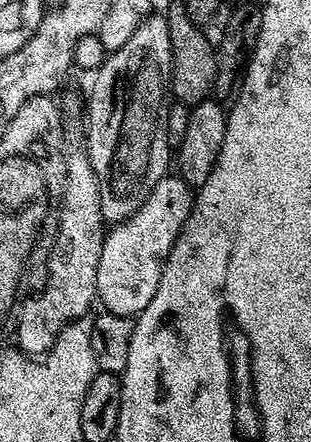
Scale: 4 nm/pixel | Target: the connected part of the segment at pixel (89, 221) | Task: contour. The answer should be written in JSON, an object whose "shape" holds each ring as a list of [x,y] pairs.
{"shape":[[[82,150],[70,152],[67,177],[63,185],[59,213],[59,232],[50,244],[51,256],[47,259],[47,288],[40,295],[18,304],[18,350],[28,357],[43,357],[50,351],[57,337],[70,323],[88,314],[91,302],[97,296],[97,261],[101,249],[105,224],[101,213],[101,189],[93,165]]]}

